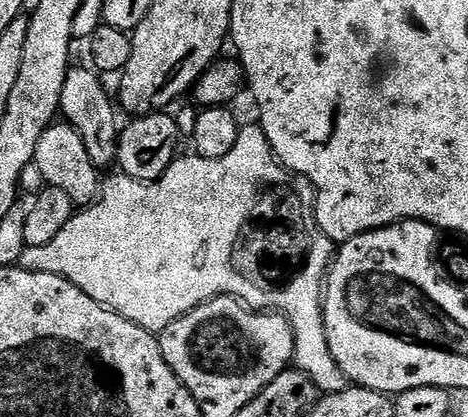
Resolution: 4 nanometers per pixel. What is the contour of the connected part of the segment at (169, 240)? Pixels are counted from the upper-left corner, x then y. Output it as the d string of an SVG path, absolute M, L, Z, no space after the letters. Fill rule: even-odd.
M242 124L239 131L239 139L235 139L235 147L223 155L223 159L203 159L196 155L178 156L167 167L167 171L156 181L136 181L124 175L116 175L109 182L104 182L99 196L92 205L84 206L80 211L74 212L73 217L51 239L51 243L43 243L43 247L31 247L26 245L19 262L20 268L32 273L50 273L66 277L79 291L83 291L95 303L123 315L131 323L143 327L149 333L160 334L175 319L190 313L195 307L207 303L216 297L234 297L236 301L242 301L251 309L258 311L276 311L283 317L288 317L289 326L293 329L293 361L300 372L306 373L317 385L322 394L338 393L347 387L345 373L335 363L331 355L331 347L327 343L327 331L325 330L325 310L323 308L323 286L327 280L327 274L331 264L331 258L335 253L334 242L323 235L323 231L317 225L317 210L315 208L315 190L304 177L285 168L276 157L273 156L273 148L269 146L267 135L262 131L260 124Z

